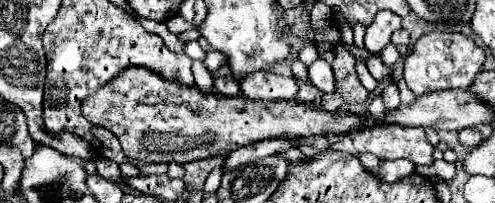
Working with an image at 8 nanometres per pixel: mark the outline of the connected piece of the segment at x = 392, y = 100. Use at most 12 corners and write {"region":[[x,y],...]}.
{"region":[[389,84],[383,92],[387,110],[399,108],[399,90]]}

